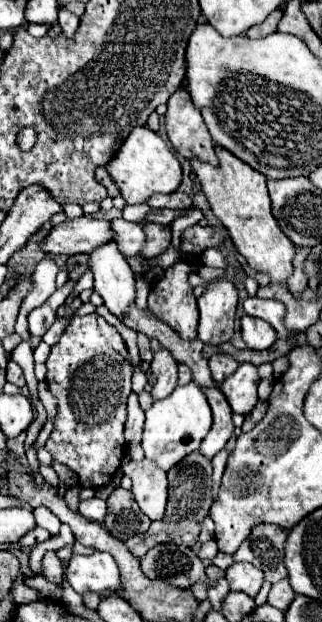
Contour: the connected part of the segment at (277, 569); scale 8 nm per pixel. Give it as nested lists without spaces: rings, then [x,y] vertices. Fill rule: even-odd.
[[[261,523],[251,531],[249,539],[241,543],[237,553],[233,555],[233,561],[247,561],[265,573],[265,581],[277,583],[287,577],[287,569],[283,563],[285,541],[287,531],[277,525]]]

